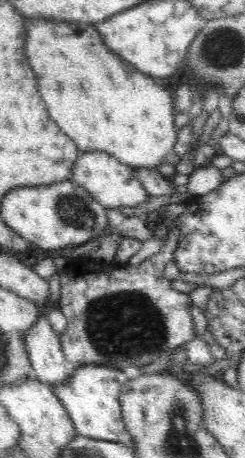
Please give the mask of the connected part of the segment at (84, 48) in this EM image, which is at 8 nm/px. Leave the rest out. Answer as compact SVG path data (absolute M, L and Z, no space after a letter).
M30 20L26 26L26 56L40 84L40 94L52 120L68 134L81 152L104 152L136 168L156 168L177 143L174 93L156 79L134 69L100 40L98 29L88 23Z

